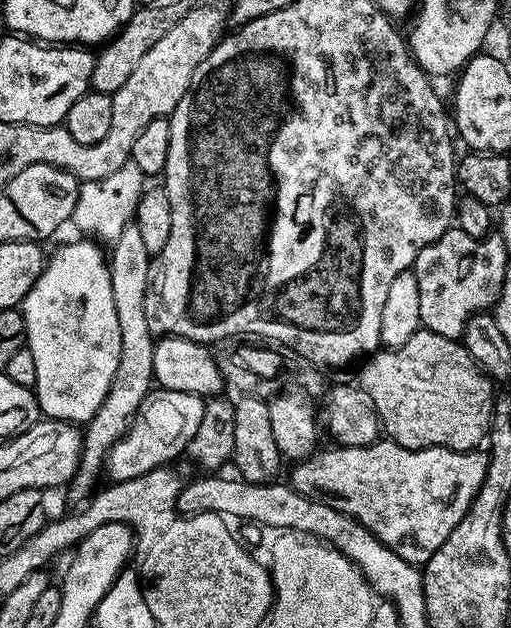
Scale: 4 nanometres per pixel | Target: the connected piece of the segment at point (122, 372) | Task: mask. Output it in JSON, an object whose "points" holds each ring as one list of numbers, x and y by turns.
{"points":[[134,221,121,231,121,235,109,247,113,309,117,309,117,326,121,329,121,361,117,364,117,377,113,377,113,385,109,387,105,401,101,401,101,409,97,409,82,432,83,451,79,454,79,468,69,484,72,497,78,501,86,500,100,486,99,474,104,474,107,455,131,427,141,401,145,401,153,389,153,349,157,339,151,334,149,321,145,321,145,289,152,258,149,249,145,249,141,229]]}

